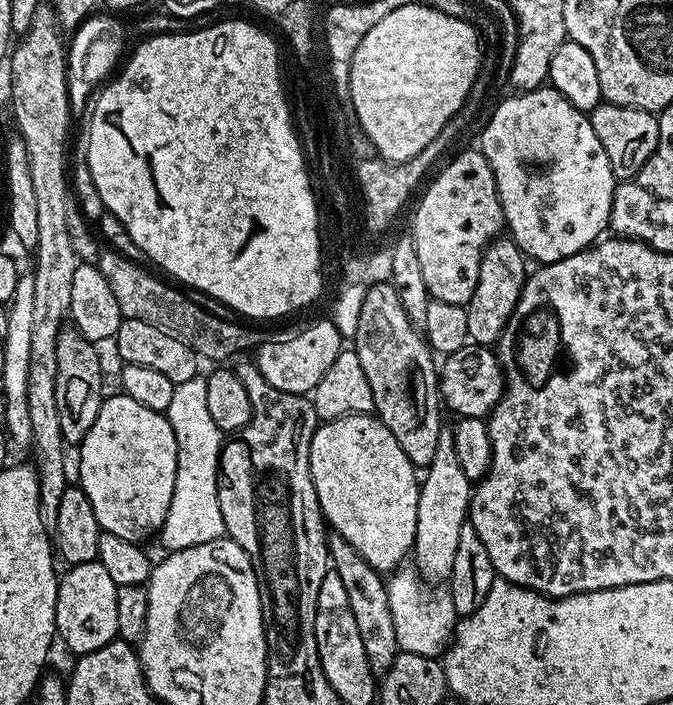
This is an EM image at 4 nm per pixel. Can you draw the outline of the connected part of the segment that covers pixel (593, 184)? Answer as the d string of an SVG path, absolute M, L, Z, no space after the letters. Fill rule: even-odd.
M545 86L529 92L516 92L511 95L493 110L492 117L489 118L488 125L485 126L484 133L480 136L478 148L490 162L490 170L496 179L498 194L504 211L504 222L510 233L510 238L519 246L525 257L532 259L533 256L534 259L540 260L536 262L541 265L553 264L562 258L570 258L574 254L584 251L585 248L593 247L605 235L606 229L609 227L608 219L618 181L616 175L610 170L610 158L606 158L606 150L602 150L602 142L598 142L598 134L594 134L591 119L585 113L579 112L574 106L570 106L570 102L566 102L566 98L562 98L562 94L558 94L556 88Z

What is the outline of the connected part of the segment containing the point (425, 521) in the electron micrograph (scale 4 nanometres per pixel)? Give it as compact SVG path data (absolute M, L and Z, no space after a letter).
M441 431L438 450L434 452L434 462L428 464L420 480L414 545L415 571L419 572L420 579L429 585L443 585L454 570L454 553L458 550L462 526L468 523L468 507L472 501L473 487L473 481L466 478L466 473L458 462L451 431Z

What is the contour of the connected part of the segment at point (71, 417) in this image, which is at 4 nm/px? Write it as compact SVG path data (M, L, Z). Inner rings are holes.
M65 326L58 334L58 422L62 426L64 443L68 446L82 444L106 397L104 368L100 365L100 352L96 348L99 347L74 326Z

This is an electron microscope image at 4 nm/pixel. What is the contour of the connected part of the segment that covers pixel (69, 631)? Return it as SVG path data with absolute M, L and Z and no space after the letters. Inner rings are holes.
M99 560L74 564L56 585L56 636L75 654L93 652L117 639L118 598L116 583Z

